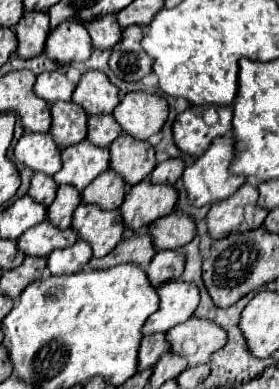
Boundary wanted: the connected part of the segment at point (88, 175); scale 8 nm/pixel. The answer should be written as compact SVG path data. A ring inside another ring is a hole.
M82 140L80 144L62 150L62 164L62 170L54 174L54 180L58 184L74 184L82 192L84 186L110 168L110 152L108 148Z

